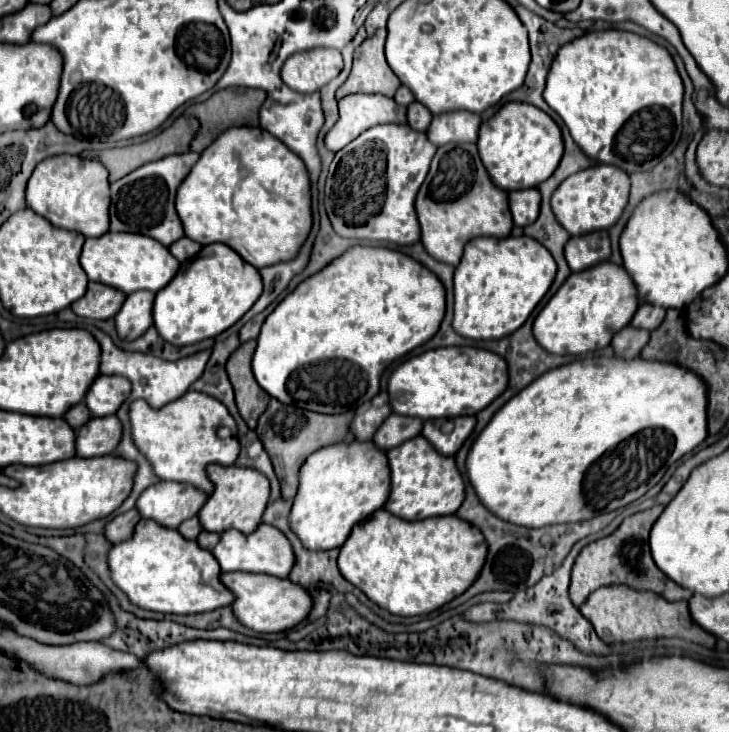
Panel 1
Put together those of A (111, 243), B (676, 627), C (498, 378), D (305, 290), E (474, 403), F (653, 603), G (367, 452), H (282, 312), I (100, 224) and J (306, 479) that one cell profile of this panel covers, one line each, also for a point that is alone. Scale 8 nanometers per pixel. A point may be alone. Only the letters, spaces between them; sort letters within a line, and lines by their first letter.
A
B F
C E
D H
G J
I

